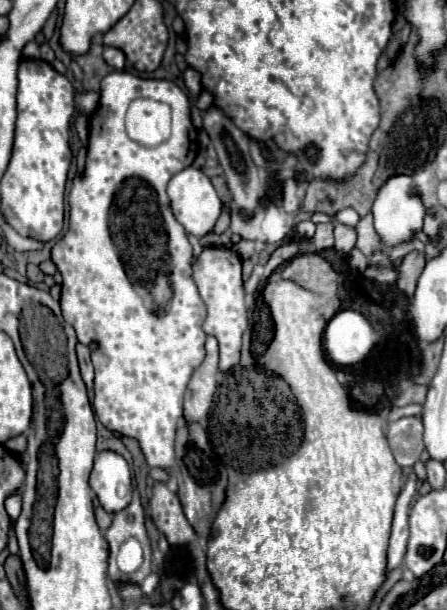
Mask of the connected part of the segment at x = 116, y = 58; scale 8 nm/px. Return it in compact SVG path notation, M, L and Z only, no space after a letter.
M105 47L105 51L103 51L103 59L111 65L111 67L115 67L115 69L123 69L123 65L125 65L125 53L121 51L121 49L117 49L117 47Z

